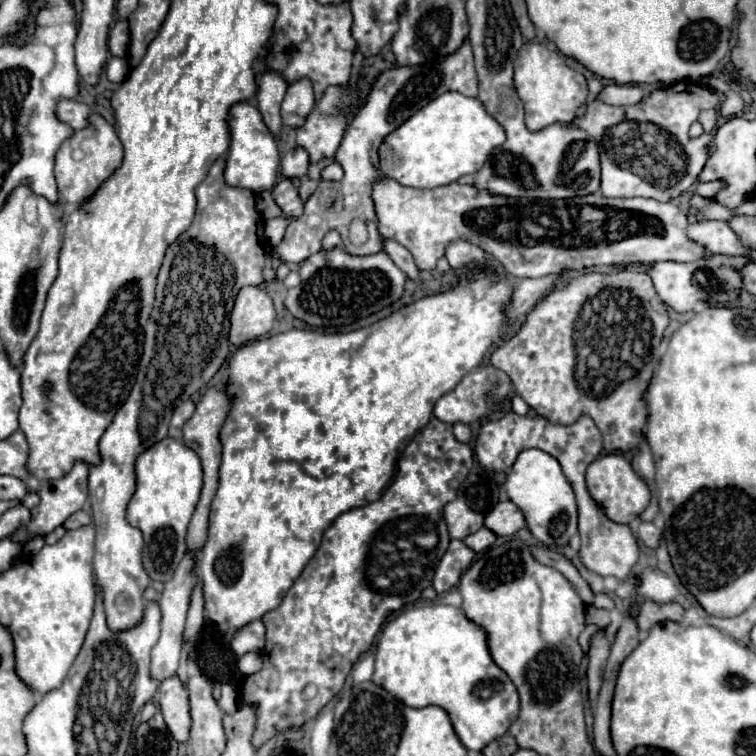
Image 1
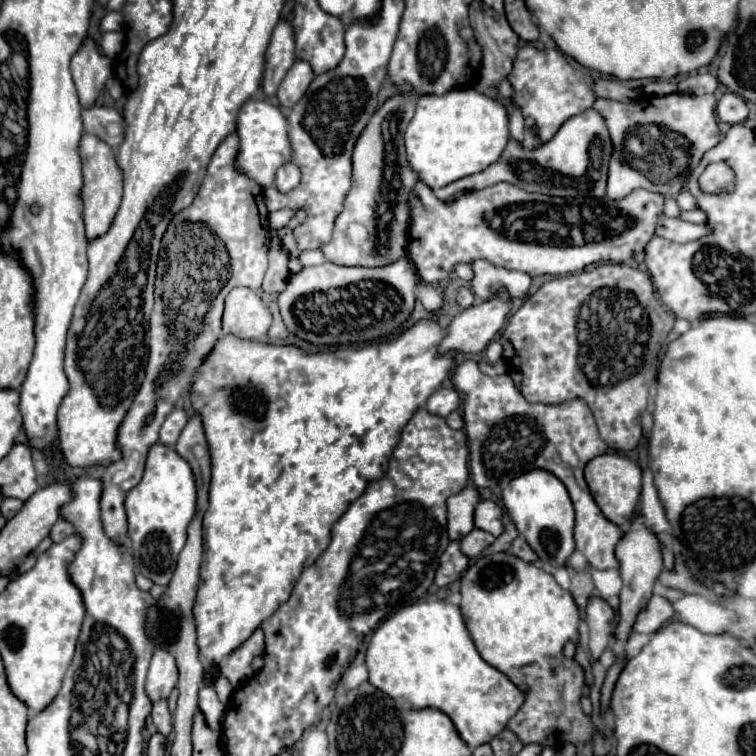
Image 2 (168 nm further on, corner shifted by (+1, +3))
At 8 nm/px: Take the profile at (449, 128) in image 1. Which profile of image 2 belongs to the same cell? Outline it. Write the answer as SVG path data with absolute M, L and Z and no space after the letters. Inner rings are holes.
M450 89L444 95L424 95L410 121L404 143L410 169L432 189L480 173L498 161L508 141L508 111L474 89Z

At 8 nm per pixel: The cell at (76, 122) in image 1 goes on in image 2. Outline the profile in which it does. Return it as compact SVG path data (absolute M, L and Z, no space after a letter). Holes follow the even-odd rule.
M104 105L84 107L82 109L82 123L88 133L94 133L96 137L106 141L114 149L124 139L126 123L124 123L122 115L112 107L104 107Z

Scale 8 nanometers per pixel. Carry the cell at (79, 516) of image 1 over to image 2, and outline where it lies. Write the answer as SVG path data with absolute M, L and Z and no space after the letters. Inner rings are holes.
M58 519L56 525L54 525L52 531L50 531L50 537L52 537L54 543L58 543L58 541L66 539L68 535L72 535L74 531L76 531L76 529L74 529L74 525L72 525L70 521L66 521L66 519Z

